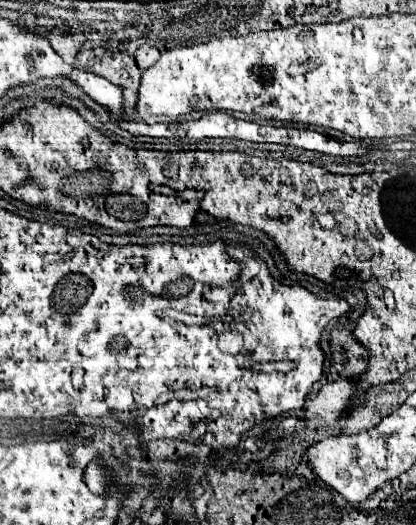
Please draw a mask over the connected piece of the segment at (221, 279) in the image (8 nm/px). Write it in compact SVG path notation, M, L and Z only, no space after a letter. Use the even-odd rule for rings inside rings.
M225 240L191 246L191 264L197 264L197 268L209 276L209 288L215 284L237 284L243 272L243 264L229 258Z

